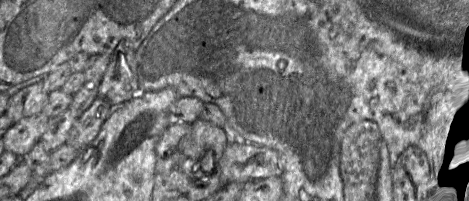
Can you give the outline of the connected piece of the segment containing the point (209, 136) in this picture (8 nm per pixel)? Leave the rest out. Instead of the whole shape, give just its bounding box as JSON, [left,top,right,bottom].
[177,119,228,180]

